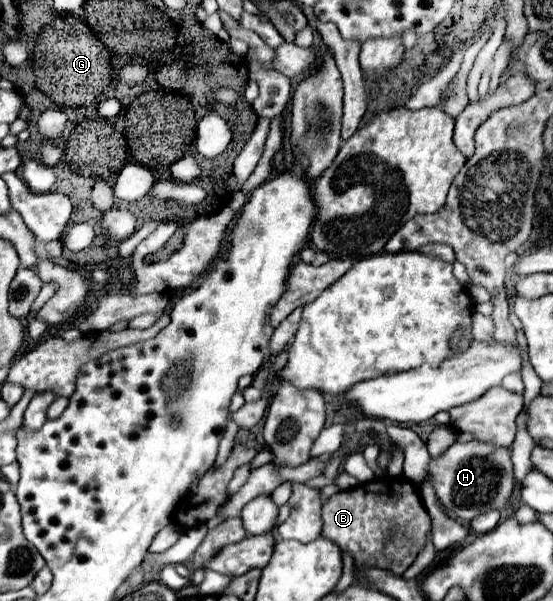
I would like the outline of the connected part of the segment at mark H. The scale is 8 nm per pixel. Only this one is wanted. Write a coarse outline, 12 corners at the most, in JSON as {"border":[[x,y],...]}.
{"border":[[457,441],[431,459],[439,501],[461,521],[509,507],[511,449]]}

